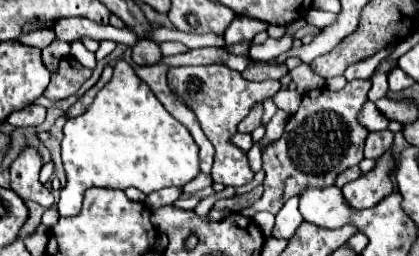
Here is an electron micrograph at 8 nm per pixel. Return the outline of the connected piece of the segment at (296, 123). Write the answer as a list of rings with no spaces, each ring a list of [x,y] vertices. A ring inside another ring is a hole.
[[[372,78],[368,80],[352,80],[344,90],[332,92],[328,88],[310,90],[302,96],[302,104],[296,114],[292,114],[286,122],[284,134],[280,140],[272,142],[264,148],[262,168],[266,172],[264,178],[264,194],[262,198],[242,210],[246,216],[254,216],[260,210],[278,214],[282,204],[300,194],[304,188],[326,188],[336,184],[340,172],[356,166],[364,156],[364,140],[368,136],[368,128],[358,122],[358,112],[368,102],[368,92],[372,88]]]

